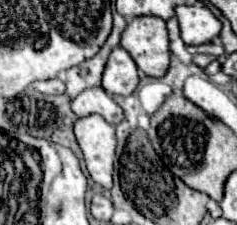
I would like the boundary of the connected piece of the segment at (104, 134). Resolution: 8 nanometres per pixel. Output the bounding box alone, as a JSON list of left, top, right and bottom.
[75,115,117,189]

